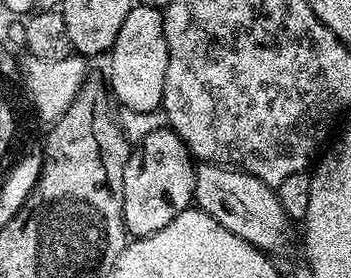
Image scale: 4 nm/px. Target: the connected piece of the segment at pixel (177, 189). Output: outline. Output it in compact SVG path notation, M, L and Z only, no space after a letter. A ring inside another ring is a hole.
M162 129L147 133L144 139L140 140L139 147L141 152L137 152L137 149L130 150L129 160L125 162L119 204L119 219L125 222L126 229L133 237L155 233L163 229L163 225L171 225L171 221L175 221L179 213L190 210L195 174L195 160L190 155L189 148L185 146L185 142L174 131Z

